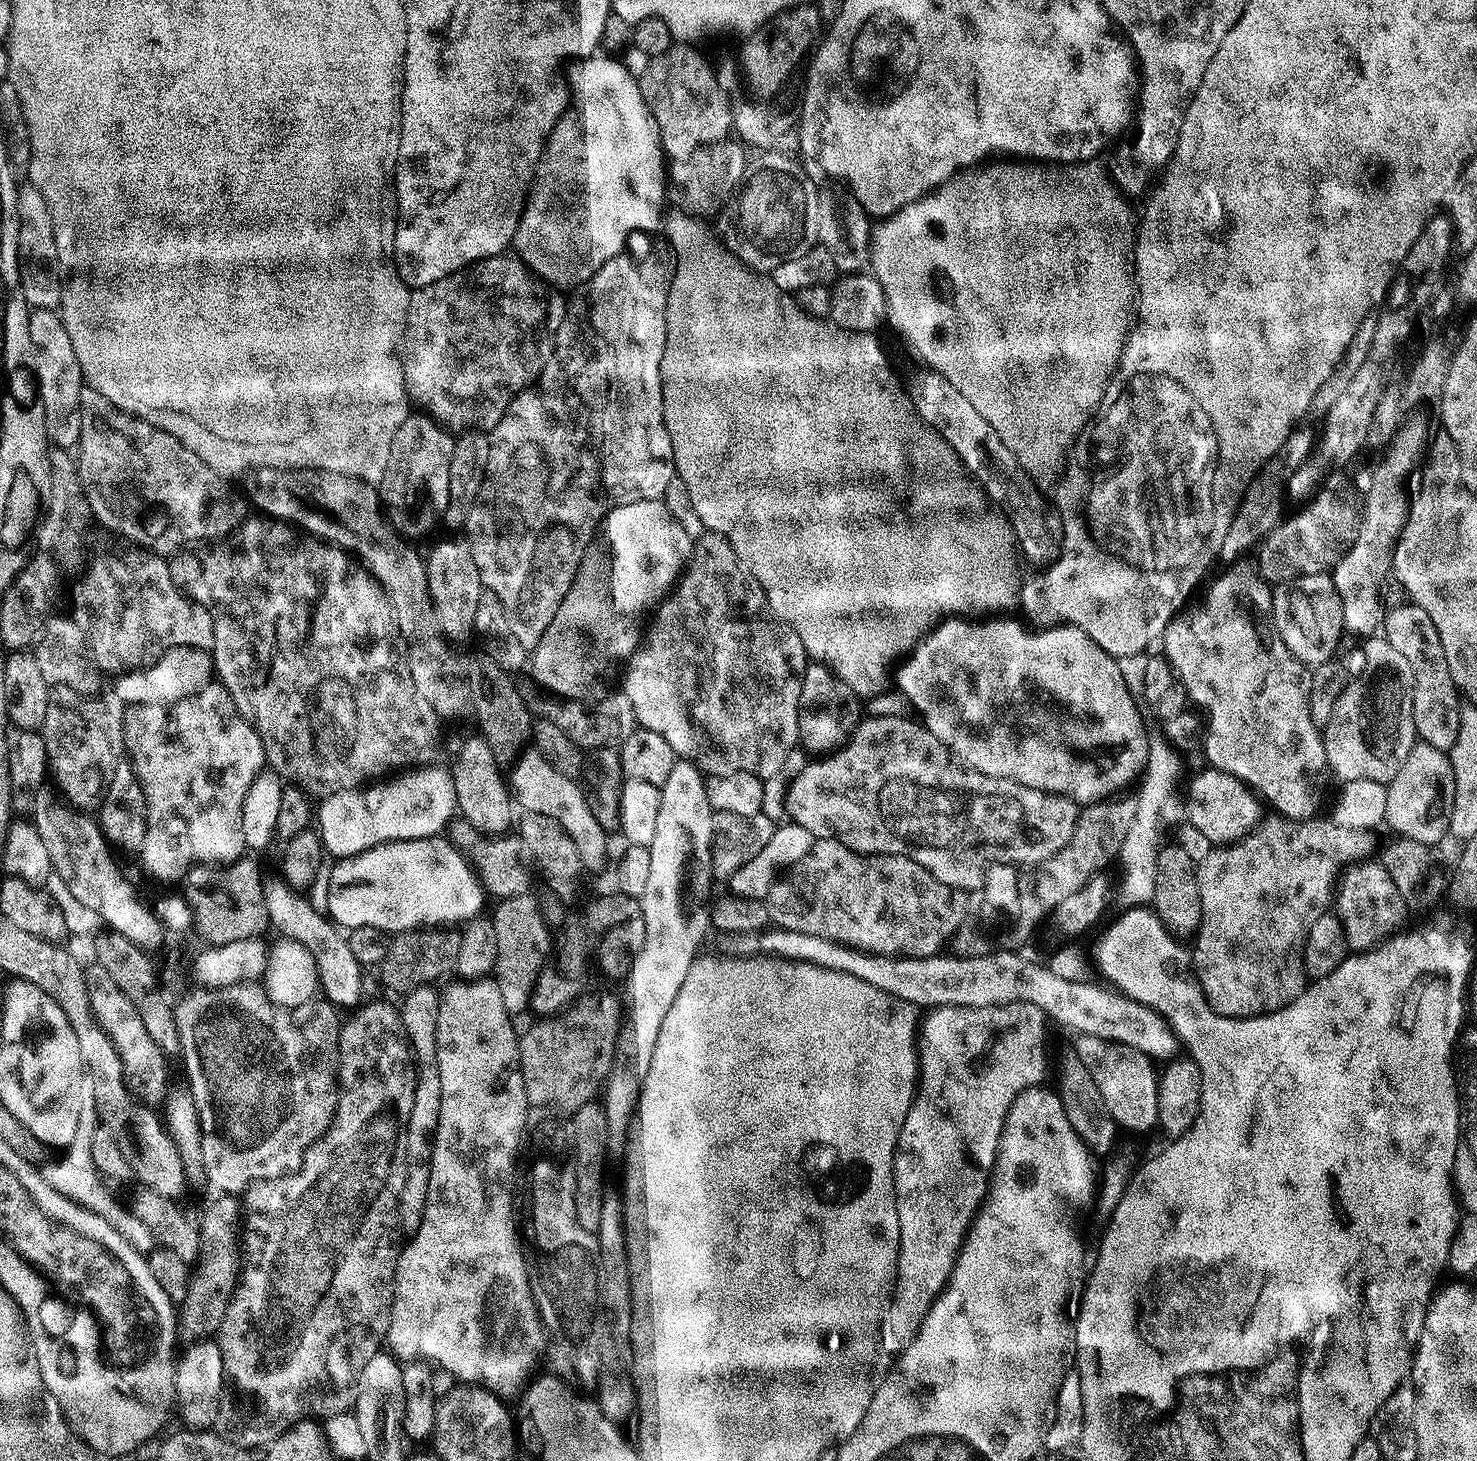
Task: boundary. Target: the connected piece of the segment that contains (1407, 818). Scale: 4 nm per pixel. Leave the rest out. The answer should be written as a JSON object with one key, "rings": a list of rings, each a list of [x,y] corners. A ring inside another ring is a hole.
{"rings":[[[1416,742],[1416,745],[1413,746],[1412,749],[1405,751],[1403,753],[1402,759],[1397,767],[1397,770],[1394,775],[1392,775],[1392,779],[1388,781],[1387,785],[1387,794],[1386,794],[1386,808],[1385,808],[1385,816],[1384,820],[1386,824],[1393,828],[1394,831],[1397,832],[1397,837],[1404,837],[1406,839],[1413,840],[1414,842],[1427,844],[1429,846],[1435,846],[1436,843],[1439,842],[1443,836],[1446,836],[1448,832],[1448,817],[1450,815],[1449,805],[1446,803],[1446,796],[1440,793],[1440,788],[1444,788],[1444,790],[1451,789],[1452,787],[1452,761],[1449,759],[1445,753],[1439,752],[1438,750],[1434,750],[1434,746],[1430,746],[1429,744],[1423,742]]]}

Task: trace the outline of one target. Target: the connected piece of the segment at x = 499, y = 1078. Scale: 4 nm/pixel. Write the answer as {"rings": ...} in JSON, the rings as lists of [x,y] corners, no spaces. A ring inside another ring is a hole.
{"rings":[[[456,978],[453,984],[445,983],[440,992],[440,1005],[438,1006],[438,1022],[436,1023],[436,1057],[438,1058],[438,1074],[442,1078],[442,1106],[438,1110],[438,1126],[436,1127],[436,1135],[432,1142],[432,1165],[430,1166],[430,1190],[426,1194],[426,1210],[422,1214],[422,1222],[418,1226],[418,1230],[411,1233],[410,1240],[412,1244],[405,1243],[400,1249],[400,1257],[398,1258],[398,1266],[396,1267],[396,1291],[392,1298],[392,1317],[390,1318],[390,1326],[386,1337],[386,1348],[391,1355],[395,1356],[397,1361],[411,1362],[413,1360],[425,1359],[433,1365],[441,1364],[446,1371],[452,1376],[457,1376],[457,1381],[463,1382],[468,1386],[479,1386],[487,1388],[494,1395],[501,1398],[509,1398],[508,1396],[519,1397],[522,1389],[525,1387],[524,1380],[531,1381],[533,1379],[532,1371],[545,1359],[545,1338],[543,1323],[540,1321],[537,1308],[533,1308],[532,1299],[528,1293],[528,1286],[525,1284],[524,1265],[520,1260],[520,1252],[516,1249],[516,1236],[514,1234],[514,1212],[516,1208],[512,1203],[512,1175],[516,1172],[516,1151],[520,1148],[520,1138],[525,1135],[525,1124],[528,1120],[530,1105],[526,1098],[526,1090],[522,1082],[522,1074],[520,1073],[520,1042],[518,1032],[512,1029],[514,1024],[513,1017],[509,1016],[506,1006],[502,1006],[502,990],[498,990],[495,979],[492,978]]]}

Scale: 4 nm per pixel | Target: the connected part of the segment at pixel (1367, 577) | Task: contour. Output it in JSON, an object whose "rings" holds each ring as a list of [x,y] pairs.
{"rings":[[[1384,454],[1377,459],[1366,490],[1366,500],[1364,504],[1362,502],[1359,534],[1351,550],[1341,558],[1330,574],[1343,604],[1343,629],[1347,633],[1350,631],[1364,636],[1381,627],[1384,613],[1382,589],[1394,568],[1397,542],[1408,524],[1412,500],[1406,486],[1408,478],[1417,468],[1417,464],[1404,464],[1404,468],[1396,468],[1396,464],[1392,464],[1392,460],[1388,460]]]}

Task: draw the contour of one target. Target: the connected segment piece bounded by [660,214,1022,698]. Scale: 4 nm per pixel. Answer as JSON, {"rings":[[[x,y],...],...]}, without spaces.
{"rings":[[[675,214],[675,215],[676,215],[676,216],[672,216],[672,217],[670,217],[670,218],[669,218],[669,220],[668,220],[668,217],[667,217],[667,219],[665,219],[665,220],[664,220],[664,221],[663,221],[663,224],[662,224],[662,228],[665,228],[665,230],[666,230],[666,231],[668,231],[668,238],[669,238],[669,240],[670,240],[670,241],[671,241],[671,242],[672,242],[672,245],[670,245],[670,246],[671,246],[671,249],[672,249],[672,250],[673,250],[673,251],[674,251],[674,259],[675,259],[675,261],[676,261],[676,273],[675,273],[675,274],[674,274],[674,278],[673,278],[673,279],[672,279],[672,285],[671,285],[671,286],[670,286],[670,294],[669,294],[669,295],[668,295],[668,309],[667,309],[667,310],[666,310],[666,350],[662,350],[662,366],[661,366],[661,367],[660,367],[660,377],[661,377],[661,378],[662,378],[662,406],[663,406],[663,407],[664,407],[664,421],[665,421],[665,422],[666,422],[666,430],[667,430],[667,431],[668,431],[668,433],[669,433],[669,434],[670,434],[670,442],[671,442],[671,443],[672,443],[672,449],[673,449],[673,450],[674,450],[674,462],[675,462],[675,463],[676,463],[676,475],[677,475],[677,476],[680,476],[680,477],[681,477],[681,478],[682,478],[682,482],[686,482],[686,490],[690,490],[690,502],[691,502],[691,503],[692,503],[692,505],[693,505],[693,506],[694,506],[694,510],[695,510],[695,511],[696,511],[696,513],[697,513],[697,514],[698,514],[698,518],[702,518],[702,522],[703,522],[703,523],[704,523],[704,526],[705,526],[705,529],[707,529],[707,531],[710,531],[710,532],[717,532],[717,533],[718,533],[718,534],[722,534],[722,535],[723,535],[723,536],[725,536],[725,538],[727,538],[727,540],[729,540],[729,542],[731,542],[731,543],[732,543],[732,545],[733,545],[733,546],[734,546],[734,554],[738,554],[738,558],[739,558],[739,559],[740,559],[740,563],[741,563],[741,564],[743,564],[743,565],[744,565],[744,570],[745,570],[745,572],[747,572],[747,573],[748,573],[748,575],[750,575],[750,576],[752,576],[752,577],[754,577],[754,578],[755,578],[755,580],[757,580],[757,582],[758,582],[758,583],[760,583],[760,585],[761,585],[761,586],[762,586],[762,590],[763,590],[763,591],[764,591],[764,593],[765,593],[765,594],[766,594],[766,598],[767,598],[767,599],[768,599],[768,605],[769,605],[769,606],[770,606],[770,610],[771,610],[771,611],[772,611],[772,612],[773,612],[773,614],[775,614],[775,616],[776,616],[776,619],[778,619],[778,620],[780,620],[780,621],[781,621],[781,622],[783,622],[783,623],[784,623],[784,624],[785,624],[785,625],[786,625],[786,626],[790,626],[790,630],[794,630],[794,634],[798,634],[798,638],[802,638],[802,639],[803,639],[803,640],[804,640],[804,646],[805,646],[805,648],[807,648],[807,649],[809,649],[809,650],[810,650],[810,652],[811,652],[811,655],[812,655],[812,656],[813,656],[813,657],[815,657],[815,658],[814,658],[814,660],[815,660],[815,663],[818,663],[818,664],[823,664],[823,665],[825,665],[825,666],[827,666],[827,667],[829,667],[829,668],[831,668],[831,669],[832,669],[832,673],[833,673],[833,674],[834,674],[834,675],[836,675],[836,677],[838,677],[838,679],[840,679],[840,680],[844,680],[844,681],[845,681],[845,682],[846,682],[846,686],[850,686],[850,687],[851,687],[851,688],[852,688],[852,693],[854,693],[854,694],[855,694],[855,695],[856,695],[856,696],[857,696],[857,698],[865,698],[865,697],[864,697],[864,696],[876,696],[876,695],[878,695],[878,694],[879,694],[879,692],[880,692],[880,691],[882,691],[882,690],[883,690],[883,688],[884,688],[884,679],[886,679],[886,678],[887,678],[887,676],[888,676],[888,675],[890,675],[890,674],[891,674],[891,672],[892,672],[892,675],[893,675],[893,672],[894,672],[894,666],[893,666],[893,670],[892,670],[892,663],[894,663],[894,662],[895,662],[895,660],[896,660],[896,659],[898,659],[898,660],[897,660],[897,661],[899,661],[899,660],[900,660],[900,659],[901,659],[901,658],[904,658],[904,657],[907,657],[907,656],[908,656],[908,655],[909,655],[909,652],[910,652],[910,650],[911,650],[911,649],[913,649],[913,648],[915,648],[915,647],[916,647],[916,645],[917,645],[917,643],[918,643],[918,642],[919,642],[919,641],[921,641],[921,640],[923,640],[923,639],[924,639],[924,637],[925,637],[925,635],[926,635],[926,634],[927,634],[927,633],[929,633],[929,632],[931,632],[931,631],[932,631],[932,629],[933,629],[933,627],[934,627],[934,626],[935,626],[935,625],[937,625],[937,624],[939,624],[939,623],[941,623],[941,620],[942,620],[942,618],[988,618],[988,617],[991,617],[991,616],[992,616],[992,615],[993,615],[993,613],[995,613],[995,612],[992,612],[992,611],[994,611],[994,610],[995,610],[995,608],[999,608],[999,610],[1000,610],[1000,611],[1002,611],[1002,612],[999,612],[999,613],[1002,613],[1002,614],[1004,614],[1004,613],[1007,613],[1007,612],[1004,612],[1004,611],[1006,611],[1006,610],[1007,610],[1007,608],[1008,608],[1008,607],[1010,607],[1010,606],[1011,606],[1011,604],[1014,604],[1014,602],[1016,602],[1016,601],[1019,601],[1019,599],[1020,599],[1020,586],[1021,586],[1021,583],[1022,583],[1022,575],[1021,575],[1021,576],[1020,576],[1020,568],[1019,568],[1019,566],[1018,566],[1018,565],[1016,565],[1016,560],[1017,560],[1017,561],[1018,561],[1018,549],[1017,549],[1017,547],[1016,547],[1016,536],[1015,536],[1015,534],[1013,534],[1013,532],[1012,532],[1012,527],[1011,527],[1011,526],[1010,526],[1010,525],[1008,525],[1008,518],[1007,518],[1007,516],[1005,516],[1005,515],[1003,515],[1003,514],[1001,514],[1001,513],[1000,513],[1000,512],[999,512],[999,511],[997,511],[997,509],[996,509],[996,508],[995,508],[995,507],[993,507],[993,505],[992,505],[992,504],[991,504],[991,503],[990,503],[990,501],[989,501],[989,499],[988,499],[988,497],[987,497],[987,496],[985,496],[985,495],[984,495],[984,493],[983,493],[983,491],[982,491],[982,489],[981,489],[981,487],[980,487],[980,485],[979,485],[979,484],[977,484],[977,483],[976,483],[976,481],[975,481],[975,480],[973,480],[973,479],[972,479],[972,477],[971,477],[971,475],[970,475],[970,473],[969,473],[969,471],[968,471],[968,469],[967,469],[967,468],[965,468],[965,467],[964,467],[964,461],[962,461],[962,460],[960,460],[960,459],[959,459],[959,458],[958,458],[958,454],[957,454],[957,453],[956,453],[956,452],[955,452],[955,450],[953,450],[953,448],[951,448],[951,447],[950,447],[950,446],[949,446],[949,444],[948,444],[948,443],[947,443],[947,442],[945,442],[945,441],[944,441],[944,440],[943,440],[943,439],[942,439],[942,438],[941,438],[941,437],[940,437],[940,435],[939,435],[939,434],[937,434],[937,433],[936,433],[936,431],[934,431],[934,430],[933,430],[933,429],[932,429],[932,428],[931,428],[931,427],[930,427],[930,426],[929,426],[929,424],[928,424],[928,423],[926,423],[926,421],[924,421],[924,419],[922,419],[922,417],[920,417],[920,416],[919,416],[919,414],[917,414],[917,413],[916,413],[916,408],[915,408],[915,406],[913,406],[913,405],[912,405],[912,399],[911,399],[911,398],[910,398],[910,397],[908,397],[908,390],[907,390],[907,387],[905,387],[905,385],[904,385],[904,384],[903,384],[903,383],[902,383],[902,380],[901,380],[901,377],[900,377],[900,380],[899,380],[899,378],[898,378],[898,377],[896,377],[896,376],[895,376],[895,374],[894,374],[894,373],[892,373],[892,368],[891,368],[891,366],[890,366],[890,365],[888,365],[888,356],[887,356],[887,354],[886,354],[886,353],[884,353],[884,352],[883,352],[883,350],[882,350],[882,349],[880,349],[880,344],[879,344],[879,342],[878,342],[878,341],[876,341],[876,340],[875,340],[875,338],[874,338],[874,337],[876,337],[876,336],[875,336],[875,335],[872,335],[872,334],[869,334],[869,333],[866,333],[866,332],[851,332],[851,331],[850,331],[850,330],[844,330],[844,329],[839,329],[839,328],[838,328],[838,326],[836,326],[836,325],[834,325],[834,324],[831,324],[831,323],[829,323],[829,321],[828,321],[828,320],[819,320],[819,319],[818,319],[818,318],[814,318],[814,317],[813,317],[813,316],[811,316],[811,315],[810,315],[810,314],[806,314],[806,313],[805,313],[805,312],[803,312],[803,310],[801,310],[801,309],[800,309],[800,307],[799,307],[799,306],[797,306],[797,304],[796,304],[796,302],[795,302],[795,299],[793,299],[793,297],[792,297],[792,296],[791,296],[791,295],[789,295],[789,293],[786,293],[786,292],[783,292],[783,290],[782,290],[782,289],[781,289],[781,288],[780,288],[780,287],[778,287],[778,285],[776,285],[776,283],[774,283],[774,282],[773,282],[773,281],[772,281],[772,279],[771,279],[771,278],[769,278],[769,277],[768,277],[768,276],[767,276],[767,275],[764,275],[764,274],[761,274],[761,273],[759,273],[759,272],[756,272],[756,271],[755,271],[755,270],[753,270],[753,268],[749,268],[749,267],[748,267],[748,265],[746,265],[746,264],[743,264],[743,262],[741,262],[741,261],[740,261],[740,260],[739,260],[739,259],[738,259],[738,258],[737,258],[737,256],[736,256],[736,255],[735,255],[735,254],[734,254],[734,253],[732,253],[732,251],[731,251],[731,250],[729,250],[729,249],[728,249],[728,246],[727,246],[727,244],[725,244],[725,243],[724,243],[724,241],[723,241],[723,239],[721,239],[721,237],[720,237],[720,236],[719,236],[719,235],[717,235],[717,236],[715,236],[715,234],[714,234],[714,233],[712,233],[712,232],[711,232],[711,230],[710,230],[710,229],[708,229],[708,228],[707,228],[707,226],[706,226],[706,225],[704,225],[704,224],[707,224],[707,223],[704,223],[704,222],[701,222],[701,221],[700,221],[700,220],[699,220],[699,219],[696,219],[696,218],[693,218],[693,217],[691,217],[691,216],[689,216],[689,215],[687,215],[687,214]]]}

